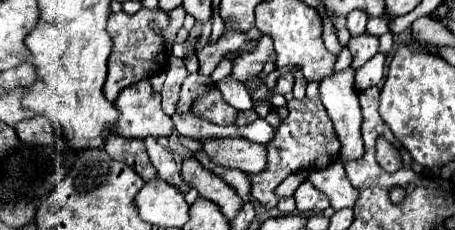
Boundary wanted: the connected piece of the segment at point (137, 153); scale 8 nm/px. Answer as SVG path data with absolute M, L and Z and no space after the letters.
M111 135L105 143L107 153L117 159L123 161L127 165L131 165L131 169L135 169L135 173L139 173L139 177L147 183L153 181L157 177L155 167L151 165L145 145L141 139L127 139L127 137L119 137L119 135Z

